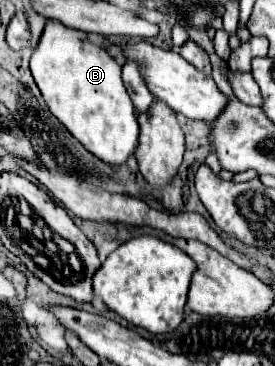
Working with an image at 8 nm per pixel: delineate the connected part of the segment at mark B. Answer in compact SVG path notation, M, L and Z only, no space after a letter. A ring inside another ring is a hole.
M46 20L38 46L30 56L32 76L50 112L100 160L120 166L136 150L138 120L132 100L122 84L122 66L106 48L94 44L86 32Z

